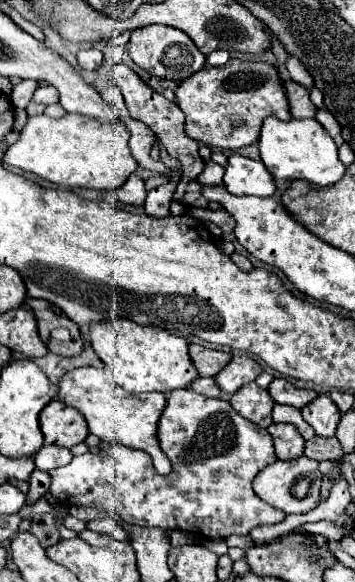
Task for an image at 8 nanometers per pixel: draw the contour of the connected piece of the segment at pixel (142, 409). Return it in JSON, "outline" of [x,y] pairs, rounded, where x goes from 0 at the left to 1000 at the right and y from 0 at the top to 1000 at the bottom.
{"outline":[[[239,629],[239,632],[206,632],[177,643],[177,649],[161,660],[161,684],[217,701],[234,718],[245,722],[251,742],[273,749],[279,756],[341,763],[375,773],[403,773],[425,784],[431,801],[448,814],[482,811],[482,797],[470,784],[459,784],[459,773],[448,770],[448,759],[437,756],[437,735],[442,722],[465,701],[465,677],[454,674],[408,674],[408,677],[363,677],[335,660],[318,656],[313,643],[290,643],[290,632]]]}

